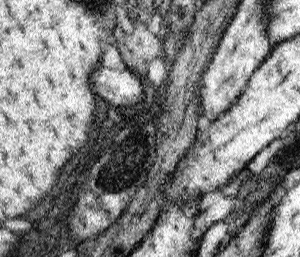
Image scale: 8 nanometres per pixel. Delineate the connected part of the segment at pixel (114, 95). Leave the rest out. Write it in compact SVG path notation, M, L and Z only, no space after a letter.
M100 67L93 82L101 100L111 102L113 108L135 105L145 98L141 80L128 67L125 70Z

